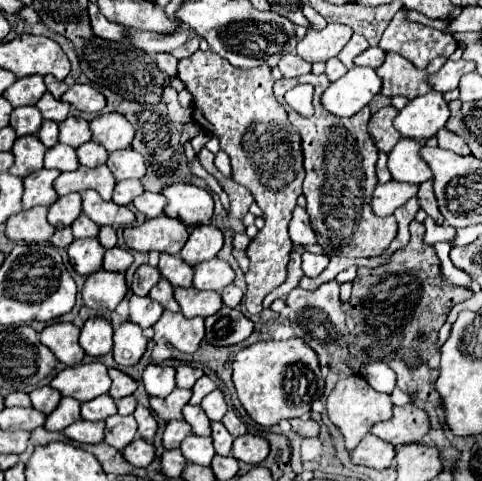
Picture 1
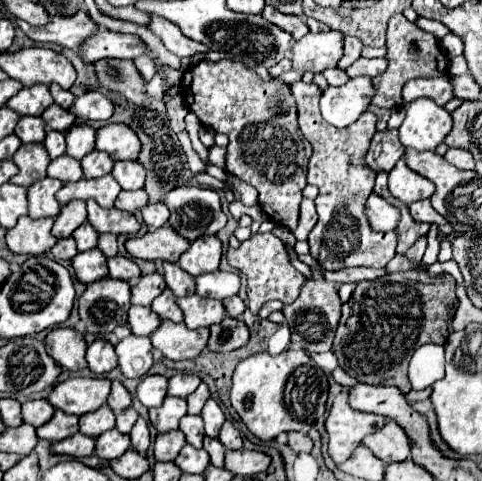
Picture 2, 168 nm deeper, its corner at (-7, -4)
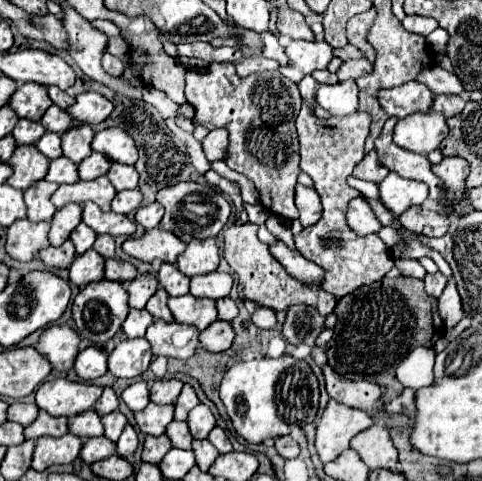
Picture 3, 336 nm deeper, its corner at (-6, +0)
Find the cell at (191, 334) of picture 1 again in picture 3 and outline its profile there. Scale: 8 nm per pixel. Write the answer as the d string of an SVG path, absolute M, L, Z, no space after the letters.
M154 321L146 331L146 339L150 341L154 355L176 359L188 359L194 355L200 343L198 335L200 331L194 329L194 325L182 325L176 321Z

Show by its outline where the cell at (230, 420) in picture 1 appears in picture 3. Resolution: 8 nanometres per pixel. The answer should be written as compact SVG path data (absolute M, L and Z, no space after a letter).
M214 427L208 435L208 441L220 451L220 453L230 453L232 451L232 443L230 443L230 437L228 433L222 429L222 427Z

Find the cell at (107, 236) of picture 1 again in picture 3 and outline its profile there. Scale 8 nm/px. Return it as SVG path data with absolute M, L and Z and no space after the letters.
M98 235L94 249L102 255L102 257L114 257L114 237L110 235Z

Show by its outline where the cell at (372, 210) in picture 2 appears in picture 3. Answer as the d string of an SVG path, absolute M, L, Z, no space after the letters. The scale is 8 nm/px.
M356 197L350 201L348 207L348 225L358 233L358 235L370 235L378 233L382 229L378 217L374 215L370 203L364 197Z

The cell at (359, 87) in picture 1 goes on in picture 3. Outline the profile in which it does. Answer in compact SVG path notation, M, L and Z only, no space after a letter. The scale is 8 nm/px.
M354 79L340 81L336 85L320 85L316 91L318 103L336 117L352 115L358 111L358 87Z

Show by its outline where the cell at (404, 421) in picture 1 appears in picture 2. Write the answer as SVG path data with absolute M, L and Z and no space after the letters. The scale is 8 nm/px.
M385 421L379 431L365 435L361 443L383 463L399 463L409 457L407 435L399 429L399 425L395 425L395 421Z

